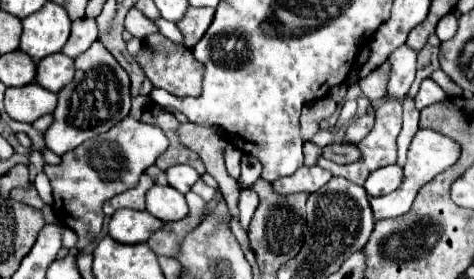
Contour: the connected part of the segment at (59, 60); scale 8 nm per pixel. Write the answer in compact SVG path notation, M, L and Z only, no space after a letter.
M49 54L37 64L37 84L51 92L59 92L63 86L67 86L73 80L75 66L73 58L65 54Z

